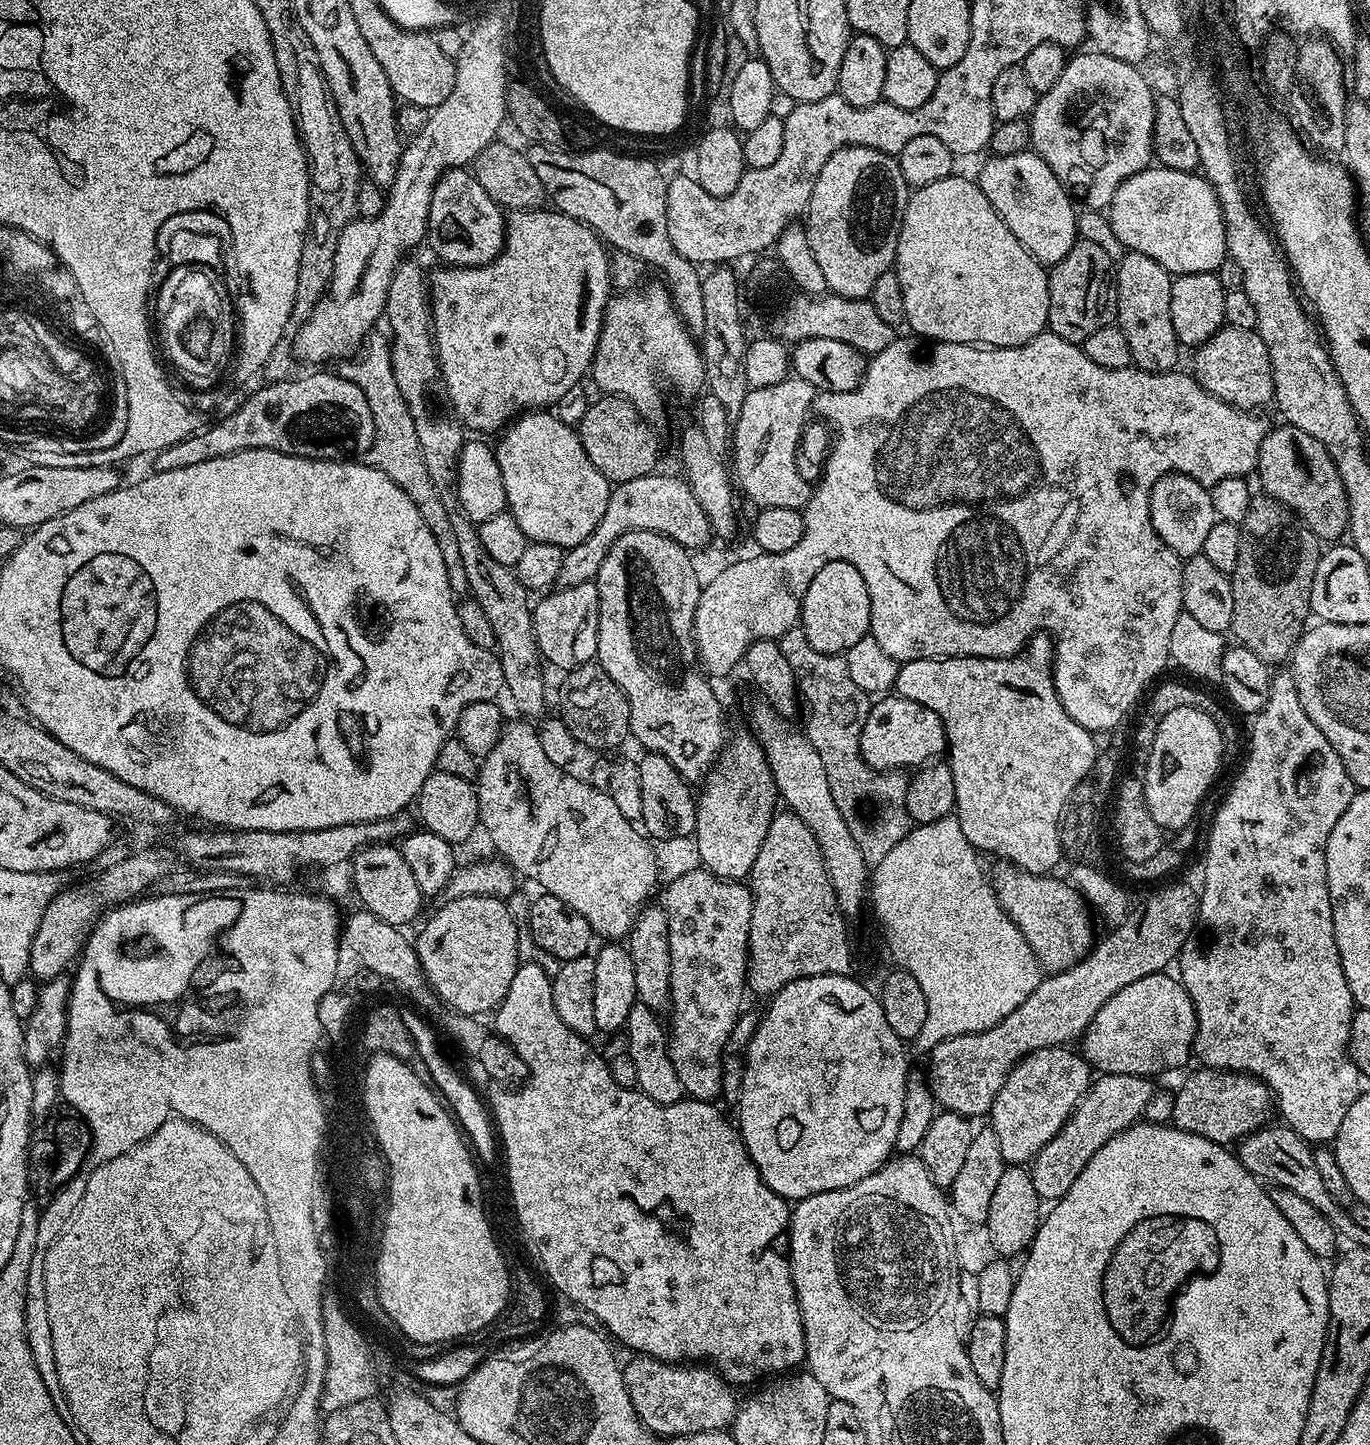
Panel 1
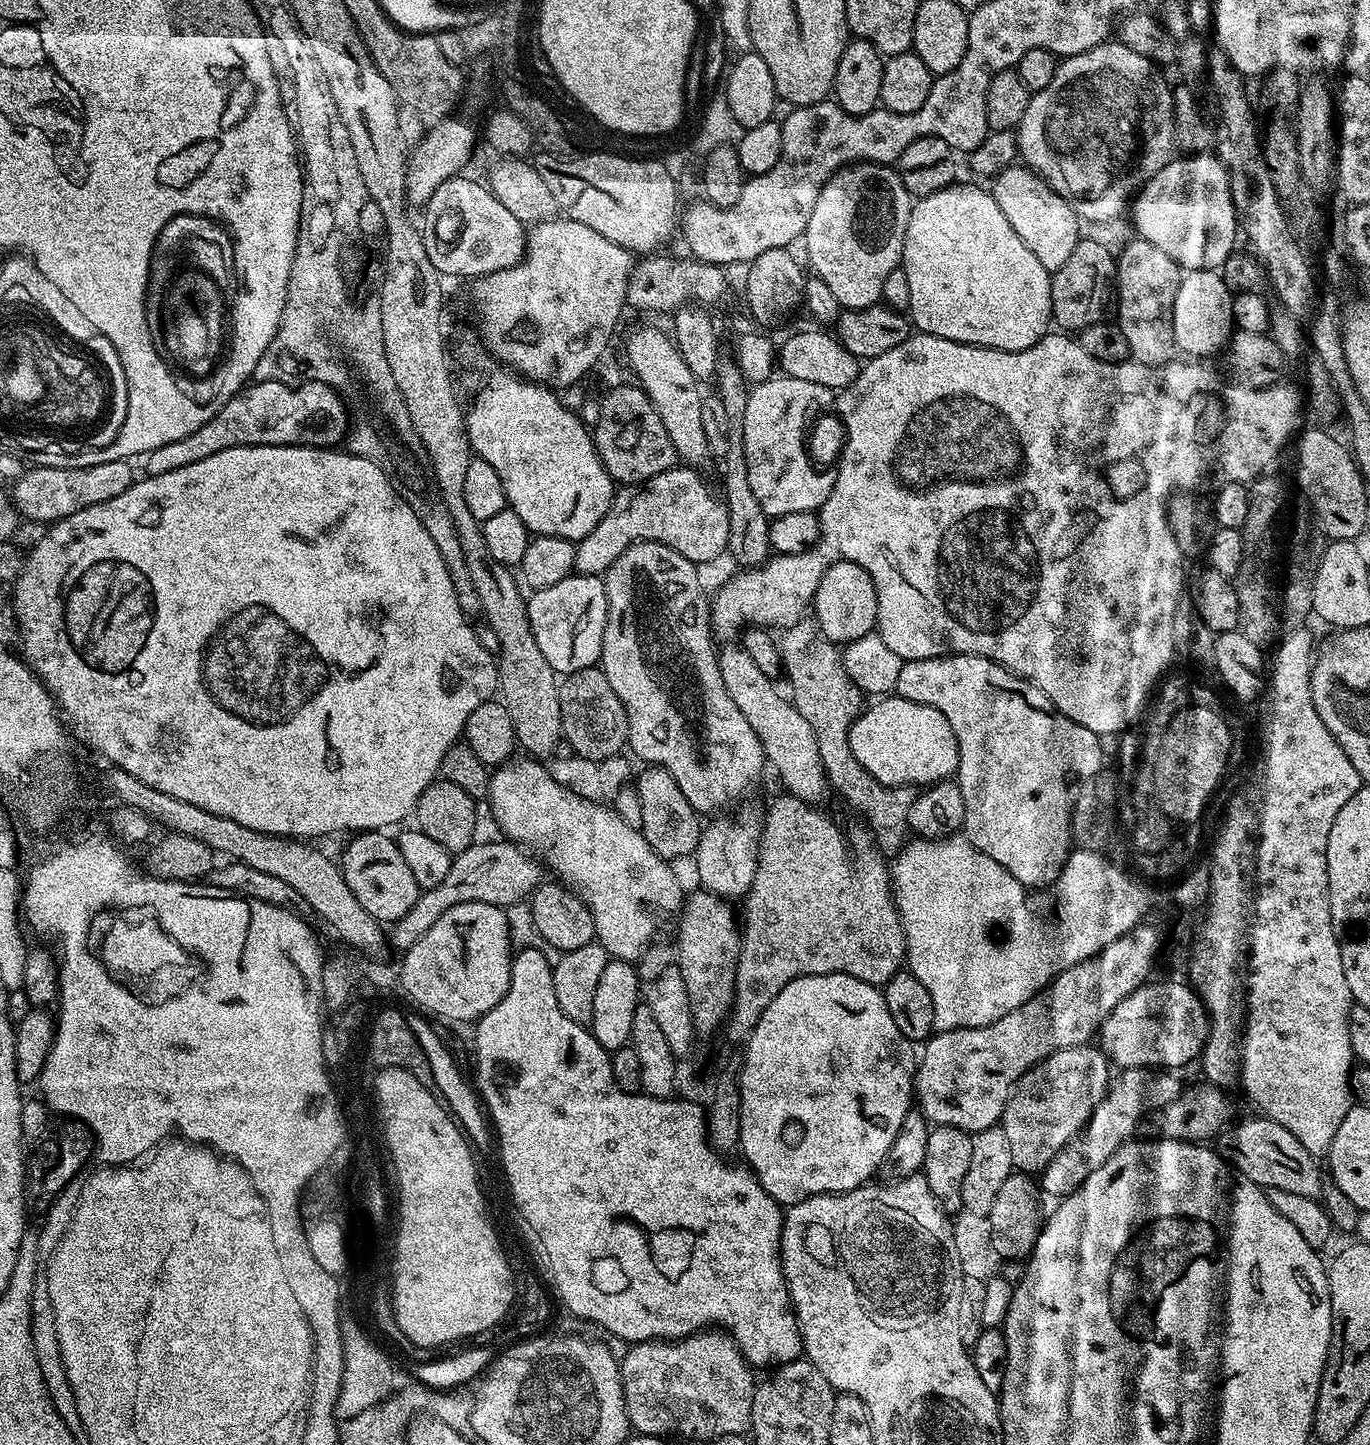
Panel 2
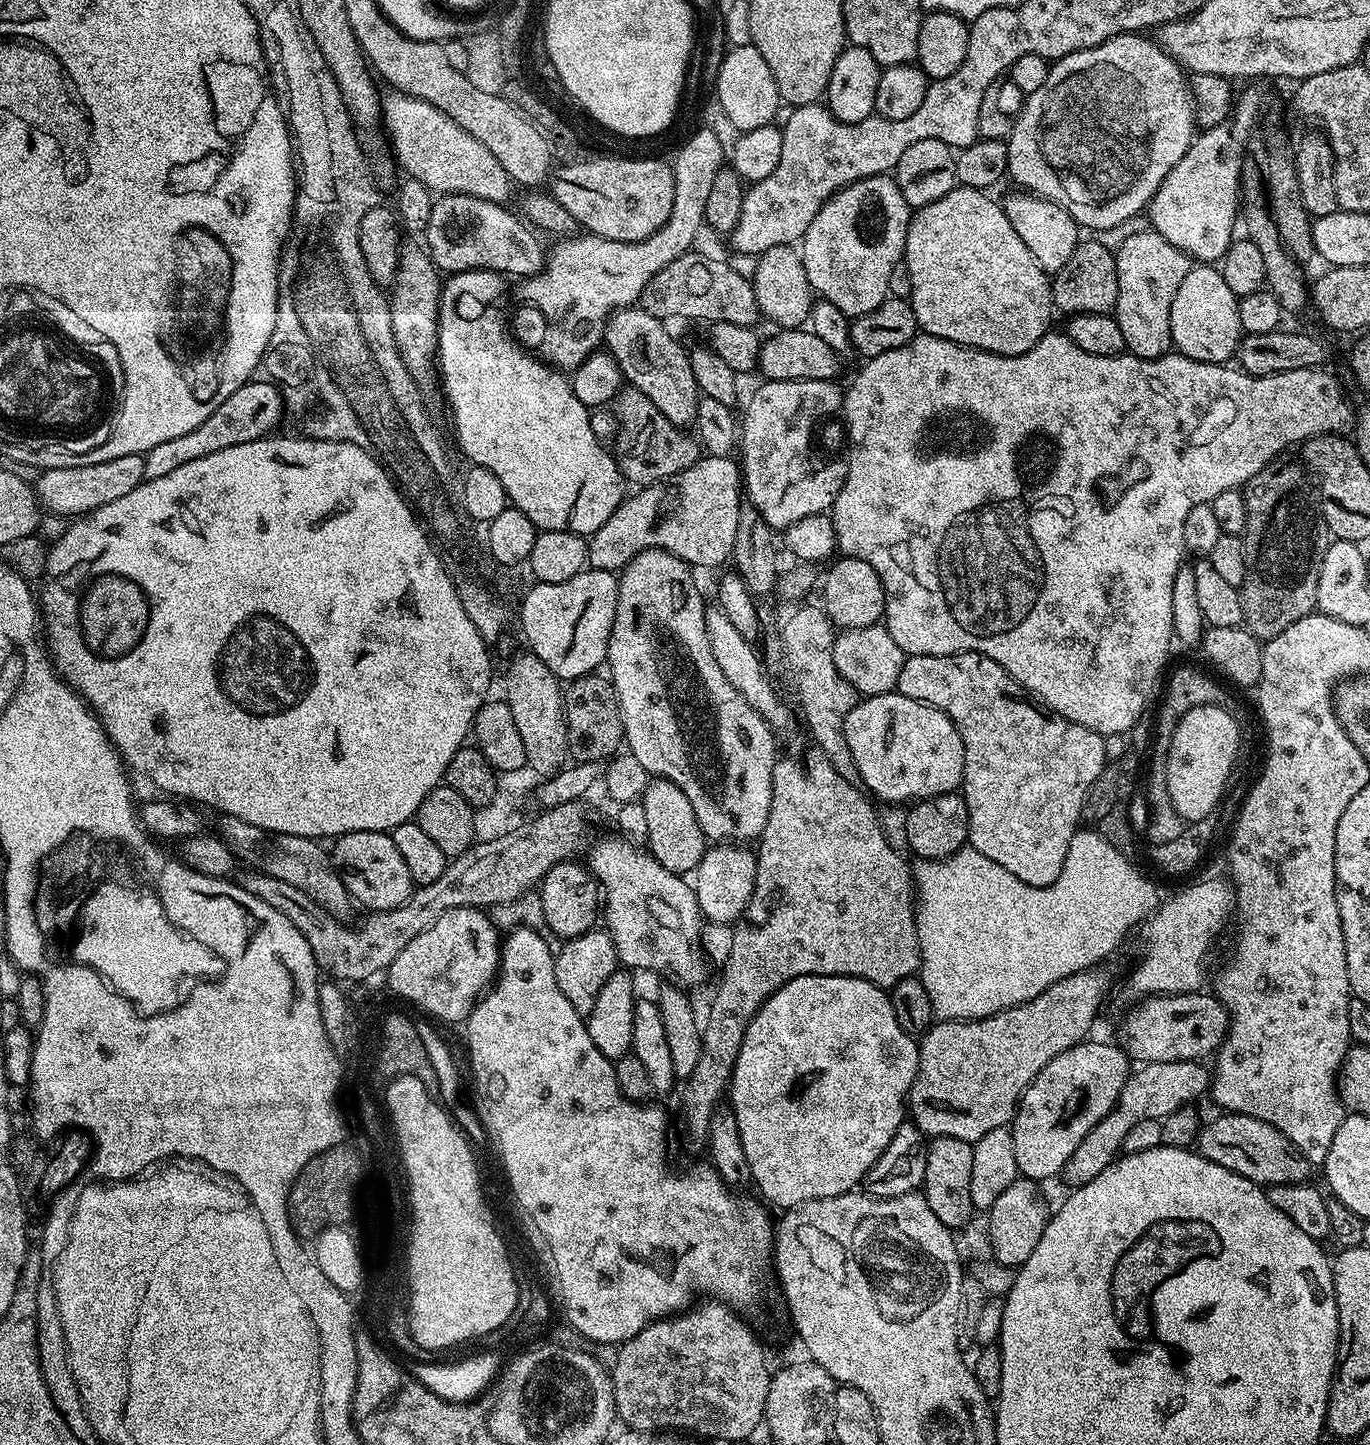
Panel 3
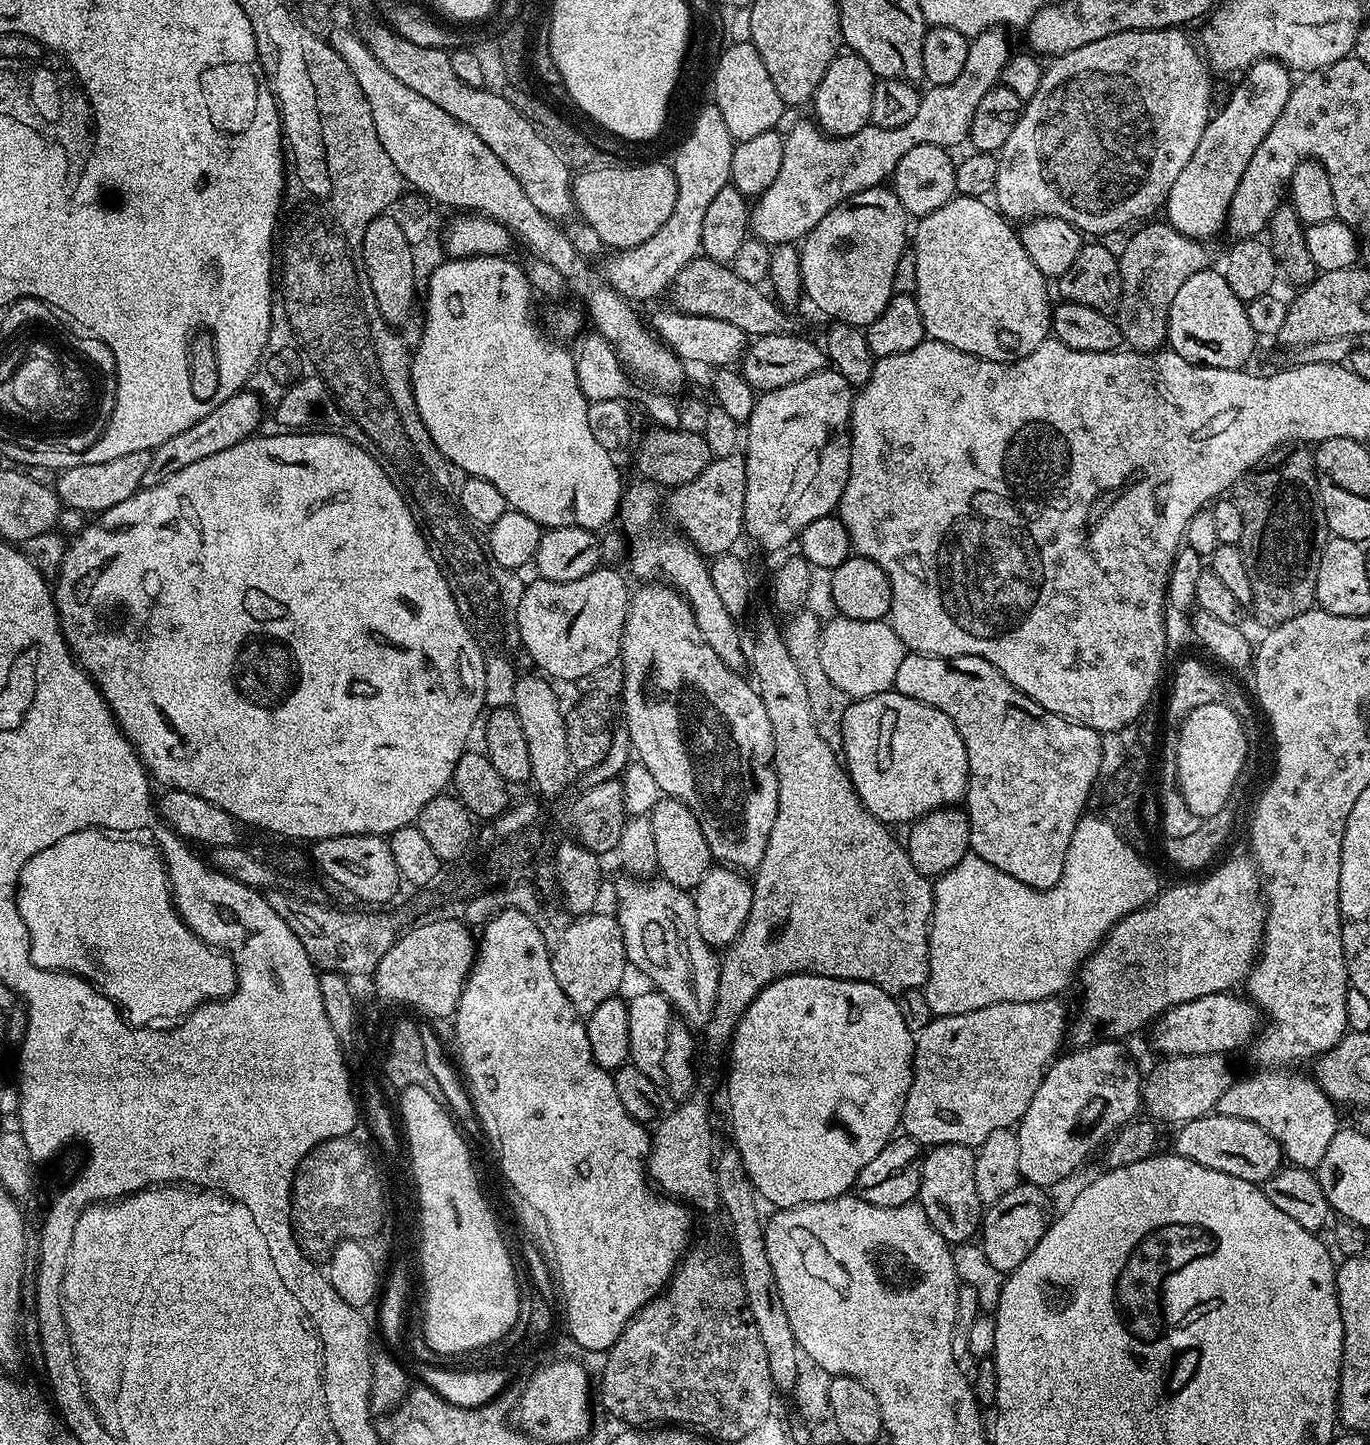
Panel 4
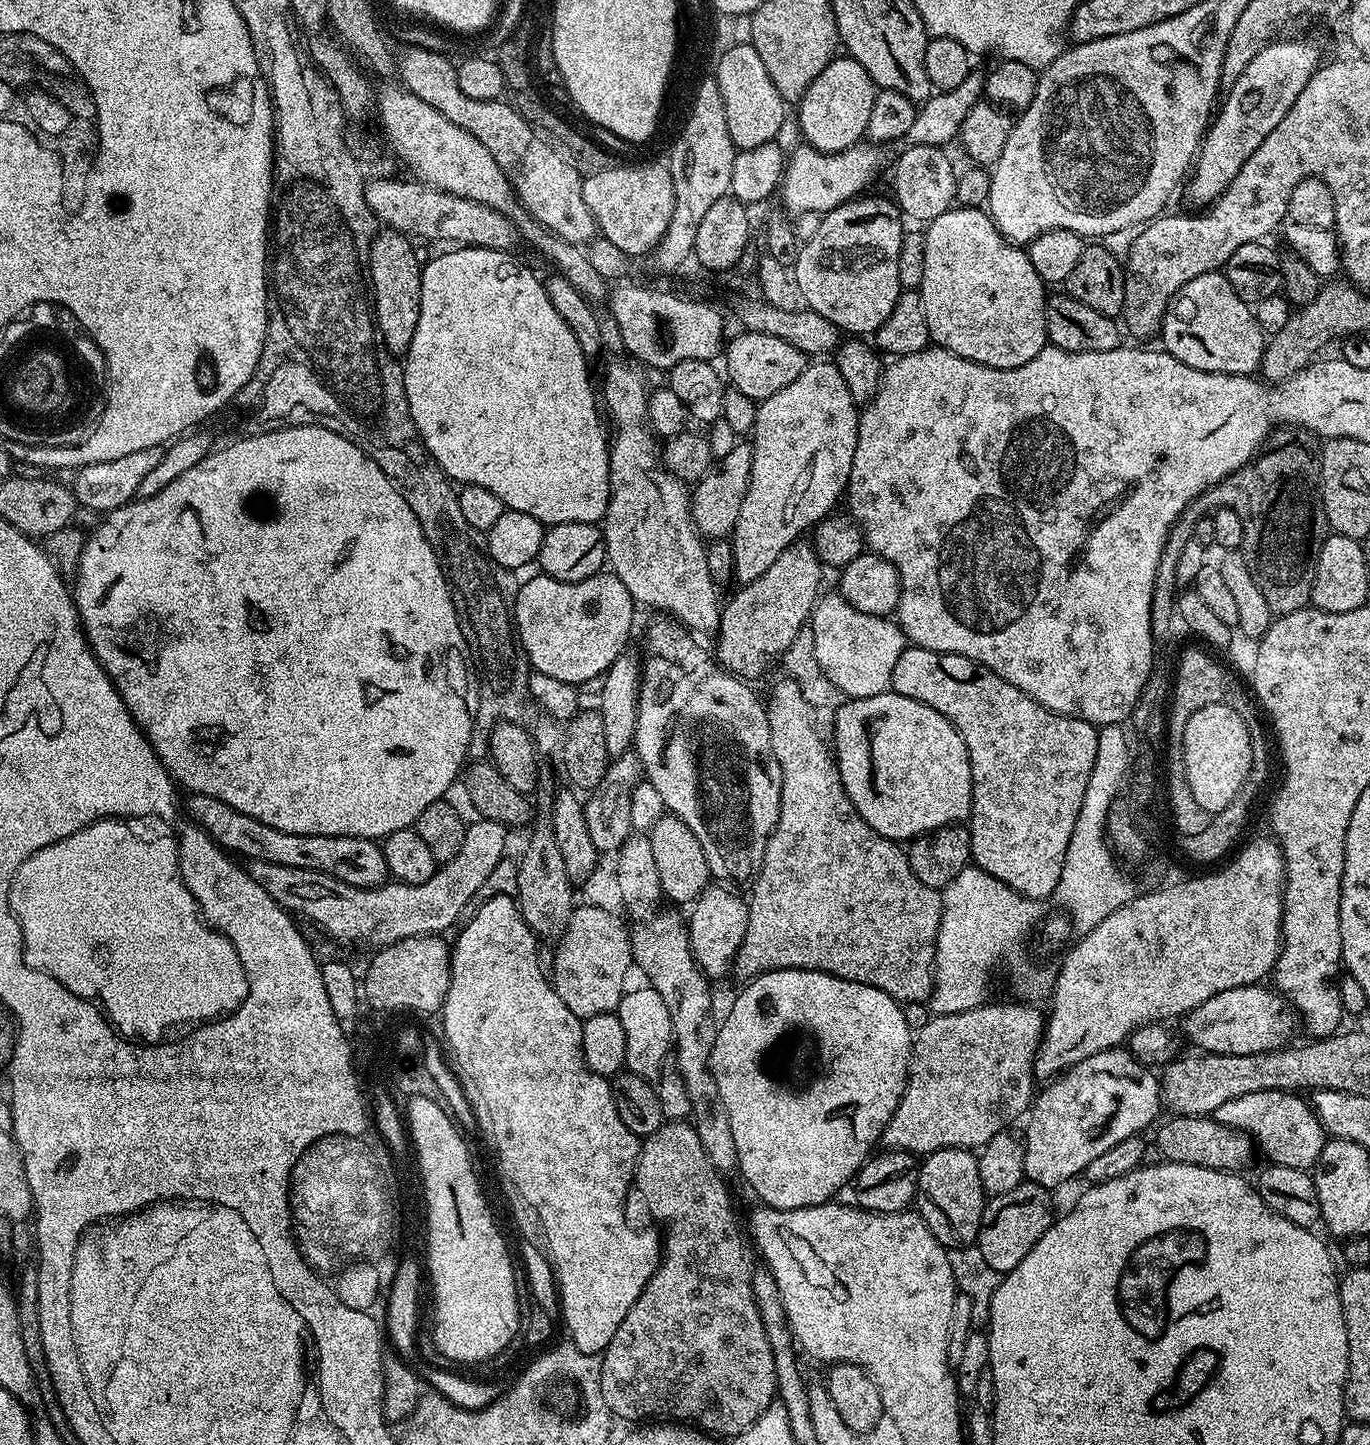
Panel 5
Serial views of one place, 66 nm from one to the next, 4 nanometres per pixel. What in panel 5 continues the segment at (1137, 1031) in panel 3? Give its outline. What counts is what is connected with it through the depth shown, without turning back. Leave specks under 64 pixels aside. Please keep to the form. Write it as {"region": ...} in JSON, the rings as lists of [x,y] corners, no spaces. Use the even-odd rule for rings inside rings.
{"region":[[[1263,983],[1238,986],[1234,990],[1222,990],[1222,994],[1214,994],[1214,998],[1206,998],[1202,1006],[1198,1006],[1183,1017],[1184,1032],[1192,1044],[1197,1044],[1199,1051],[1213,1056],[1241,1056],[1242,1054],[1258,1054],[1259,1052],[1275,1052],[1287,1045],[1288,1040],[1298,1032],[1298,1013],[1288,1002],[1287,996],[1280,995],[1275,987],[1264,988]]]}

